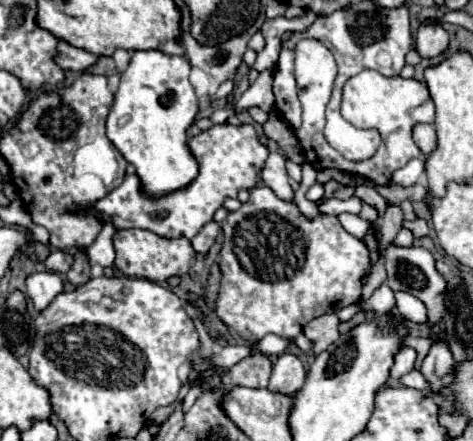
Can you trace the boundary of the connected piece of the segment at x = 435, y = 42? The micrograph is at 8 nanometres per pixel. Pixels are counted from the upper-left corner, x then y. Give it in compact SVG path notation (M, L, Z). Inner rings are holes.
M421 24L417 30L415 48L423 58L439 56L449 44L449 34L441 24Z

